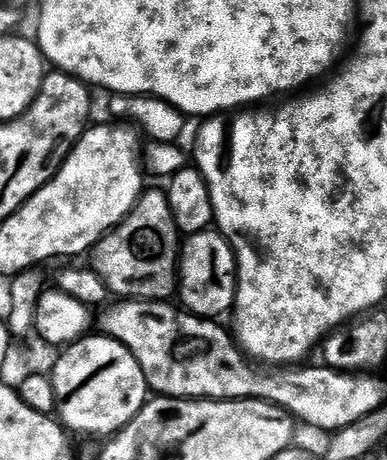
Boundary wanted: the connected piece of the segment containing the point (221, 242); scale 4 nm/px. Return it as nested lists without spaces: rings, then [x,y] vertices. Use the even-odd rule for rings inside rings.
[[[219,231],[196,232],[183,241],[178,261],[178,300],[193,316],[220,318],[223,312],[228,314],[233,311],[236,302],[236,256],[229,240]]]

